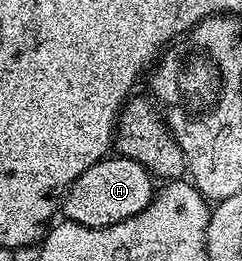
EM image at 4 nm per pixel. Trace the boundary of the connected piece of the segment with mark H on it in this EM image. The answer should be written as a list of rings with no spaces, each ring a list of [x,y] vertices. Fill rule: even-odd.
[[[108,155],[93,163],[89,171],[81,171],[61,198],[61,213],[66,220],[90,229],[104,229],[113,223],[121,223],[149,207],[157,192],[151,172],[141,163],[128,157]]]

